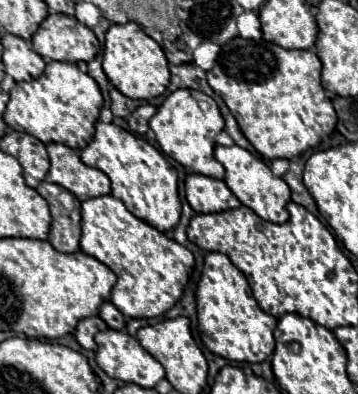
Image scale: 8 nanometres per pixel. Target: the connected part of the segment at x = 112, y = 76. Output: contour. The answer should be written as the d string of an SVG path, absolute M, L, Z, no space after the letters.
M128 22L124 26L112 24L108 28L102 58L104 58L102 60L104 74L128 98L134 98L134 100L156 98L166 90L170 82L168 62L162 48L148 34L144 34L142 28L134 22Z

